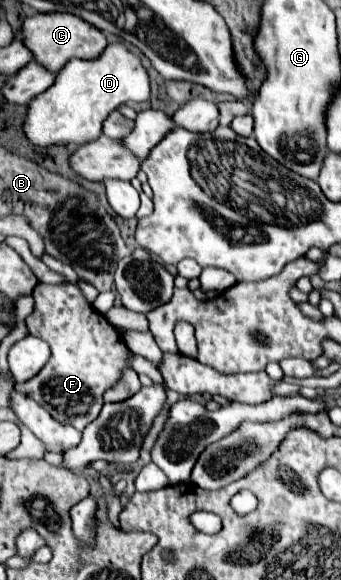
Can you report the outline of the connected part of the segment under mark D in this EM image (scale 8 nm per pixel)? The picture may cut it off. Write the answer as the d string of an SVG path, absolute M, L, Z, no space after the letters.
M114 42L94 60L72 58L56 74L56 82L30 102L24 132L34 146L86 144L102 134L102 122L114 108L126 102L144 102L148 98L150 78L142 60L132 54L126 44Z

